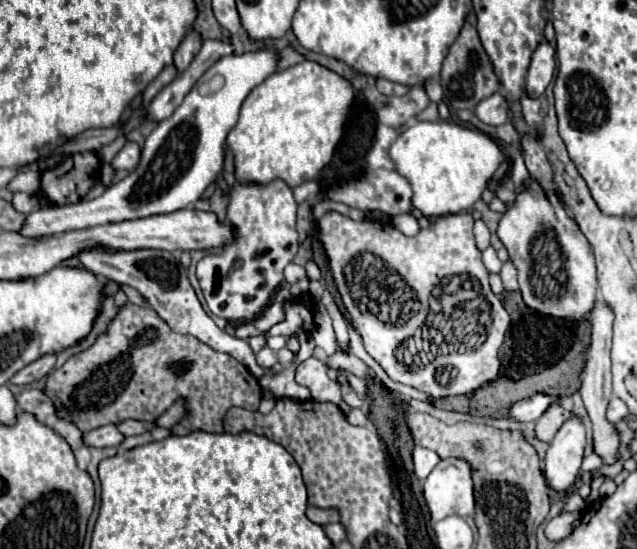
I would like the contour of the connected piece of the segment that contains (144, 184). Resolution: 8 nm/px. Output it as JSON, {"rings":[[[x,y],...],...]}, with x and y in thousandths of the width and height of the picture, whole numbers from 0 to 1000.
{"rings":[[[411,89],[383,100],[358,100],[342,107],[314,140],[305,162],[298,162],[298,169],[276,195],[276,202],[264,217],[251,220],[248,231],[232,246],[229,264],[223,271],[223,290],[201,322],[173,337],[163,355],[144,366],[129,362],[116,373],[78,377],[44,388],[28,424],[35,432],[60,435],[97,421],[135,417],[179,403],[220,399],[301,377],[349,311],[355,246],[374,220],[380,184],[402,155],[408,155],[421,137],[430,133],[433,111],[436,97],[427,89]]]}

